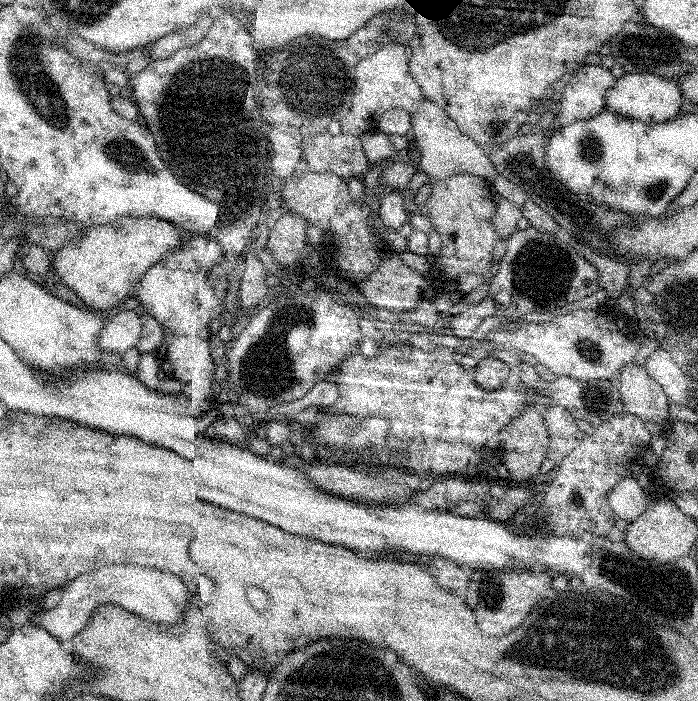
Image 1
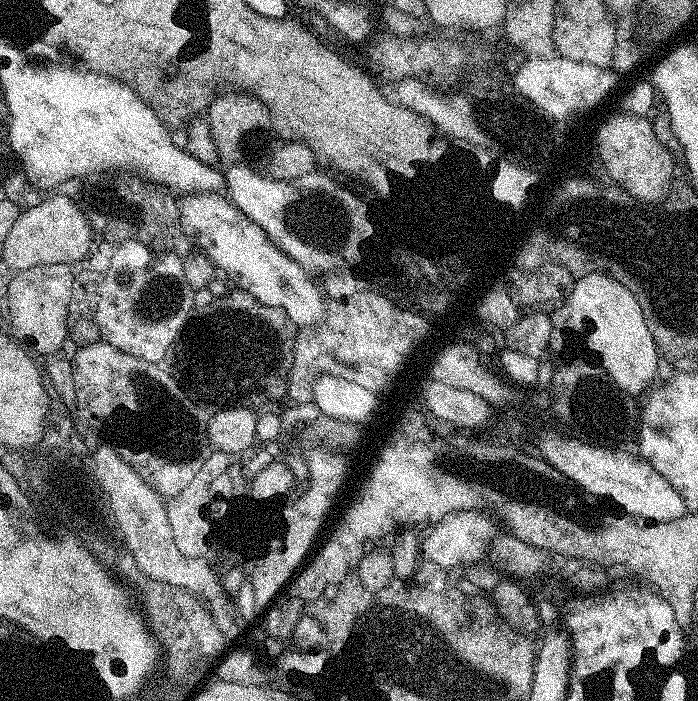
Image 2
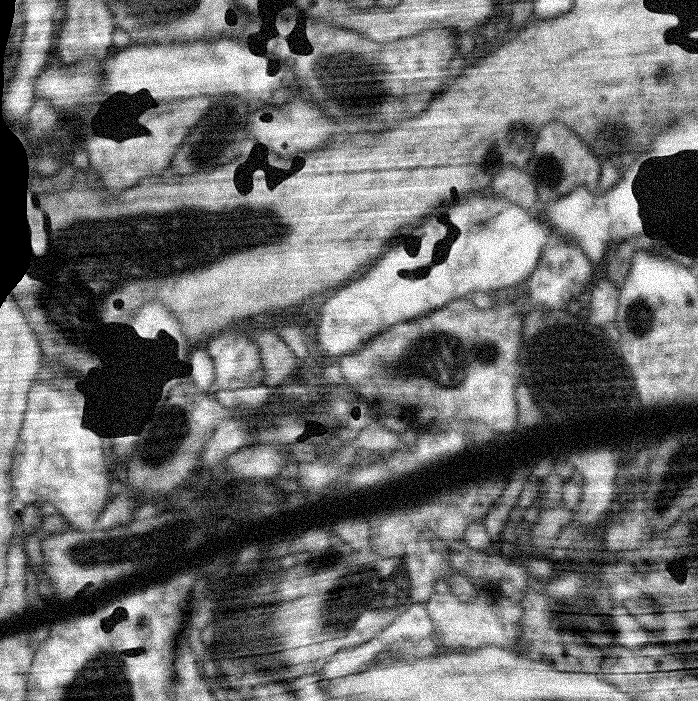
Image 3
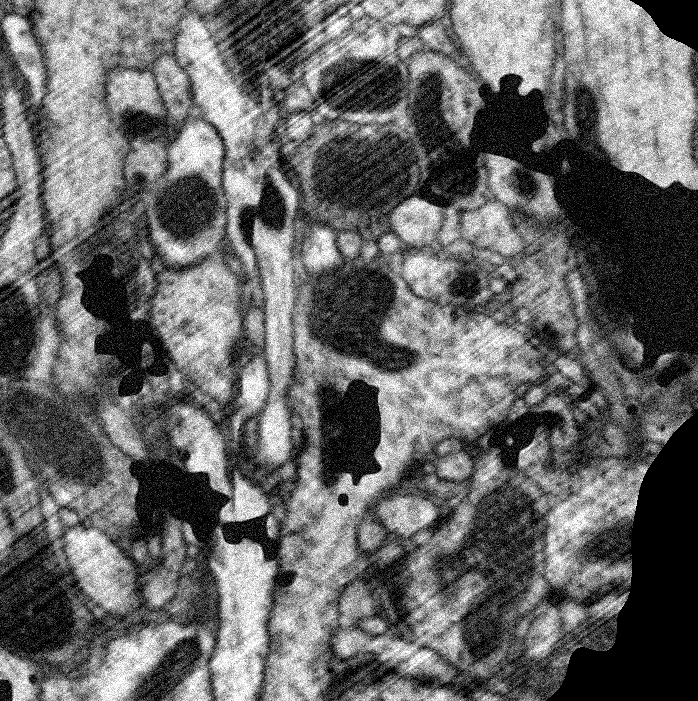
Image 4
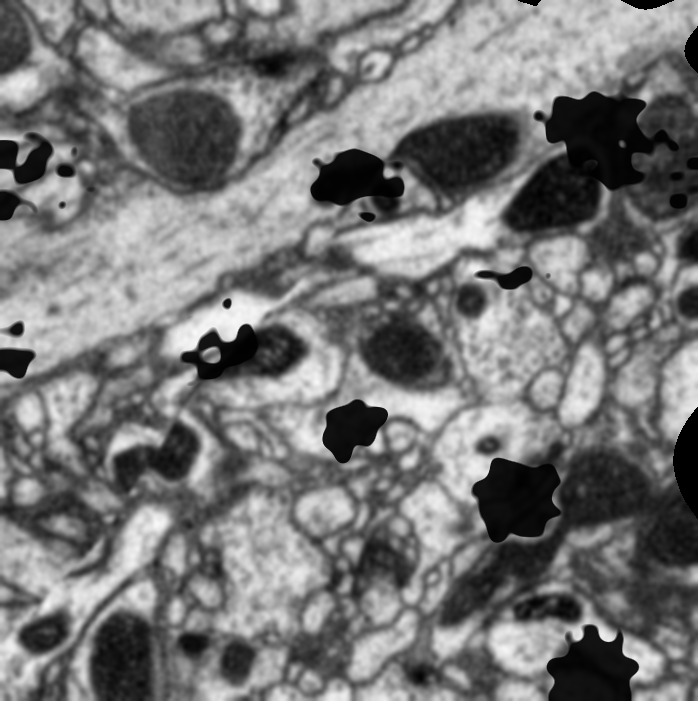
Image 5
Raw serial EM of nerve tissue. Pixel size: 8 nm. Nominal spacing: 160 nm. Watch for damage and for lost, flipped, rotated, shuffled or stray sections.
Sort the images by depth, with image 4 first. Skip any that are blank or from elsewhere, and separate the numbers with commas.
4, 2, 3, 5, 1

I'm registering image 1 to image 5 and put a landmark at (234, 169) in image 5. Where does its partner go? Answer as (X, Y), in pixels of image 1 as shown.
(373, 667)

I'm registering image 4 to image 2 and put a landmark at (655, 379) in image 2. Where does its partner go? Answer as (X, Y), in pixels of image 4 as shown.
(138, 637)

